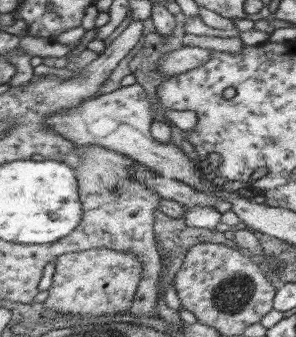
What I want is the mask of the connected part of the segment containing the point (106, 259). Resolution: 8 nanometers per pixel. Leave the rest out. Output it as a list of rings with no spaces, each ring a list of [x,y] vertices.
[[[99,248],[69,253],[56,260],[53,284],[44,305],[62,316],[118,316],[131,312],[143,282],[145,263],[134,251]]]

